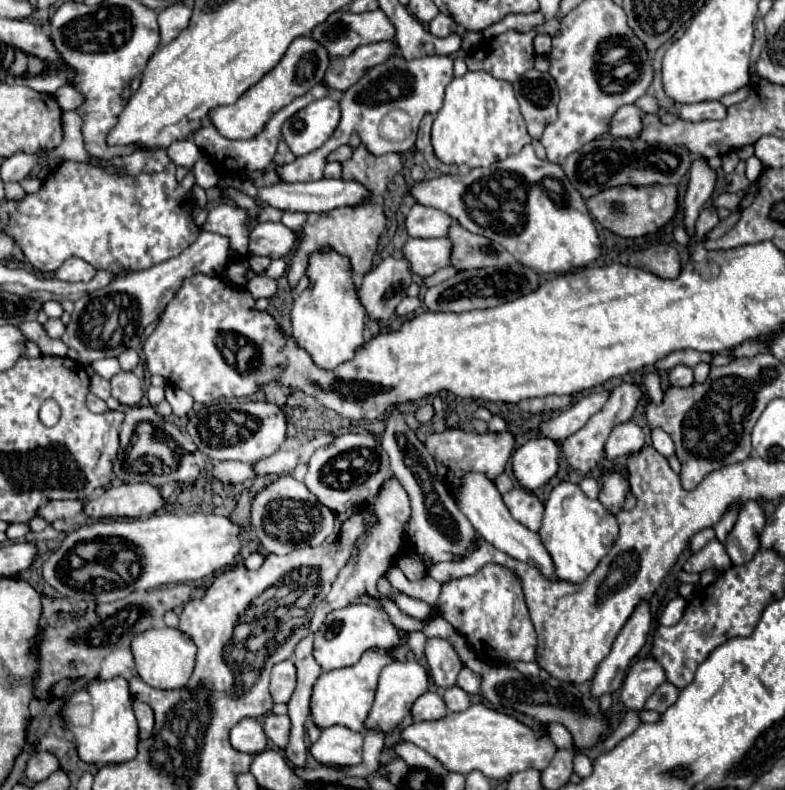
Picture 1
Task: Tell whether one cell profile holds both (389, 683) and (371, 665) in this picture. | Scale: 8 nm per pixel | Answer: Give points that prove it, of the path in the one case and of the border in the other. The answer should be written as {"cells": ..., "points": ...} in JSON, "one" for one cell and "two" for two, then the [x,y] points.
{"cells":"two","points":[[364,733],[364,722],[373,706],[381,671],[395,661]]}

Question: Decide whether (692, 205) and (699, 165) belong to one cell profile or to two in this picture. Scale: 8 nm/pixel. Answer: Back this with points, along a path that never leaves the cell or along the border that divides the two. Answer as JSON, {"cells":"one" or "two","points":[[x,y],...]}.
{"cells":"one","points":[[691,203]]}

